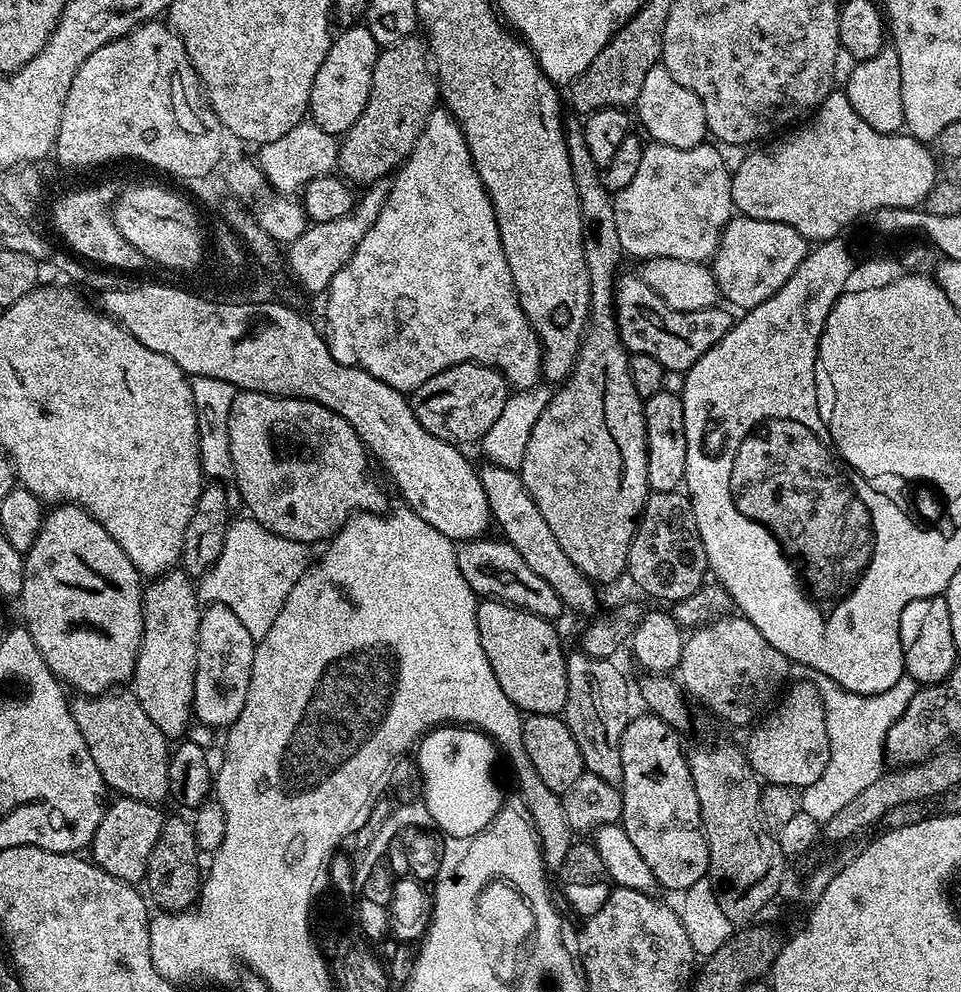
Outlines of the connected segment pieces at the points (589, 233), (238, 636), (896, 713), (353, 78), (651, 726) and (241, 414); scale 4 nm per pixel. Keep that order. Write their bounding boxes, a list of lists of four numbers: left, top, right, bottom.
[[518,123,650,586],[192,604,257,729],[788,664,917,824],[308,26,381,138],[618,714,708,894],[228,390,389,546]]

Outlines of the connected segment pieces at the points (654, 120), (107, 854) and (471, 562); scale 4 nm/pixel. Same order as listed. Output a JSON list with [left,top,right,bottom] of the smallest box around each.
[[634,63,709,148],[91,798,166,885],[454,538,566,621]]

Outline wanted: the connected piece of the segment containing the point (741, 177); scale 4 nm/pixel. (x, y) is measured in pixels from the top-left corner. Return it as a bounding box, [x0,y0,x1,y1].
[732,90,937,242]

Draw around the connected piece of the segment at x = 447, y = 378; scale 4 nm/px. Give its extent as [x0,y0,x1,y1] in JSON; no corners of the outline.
[410,364,510,446]

